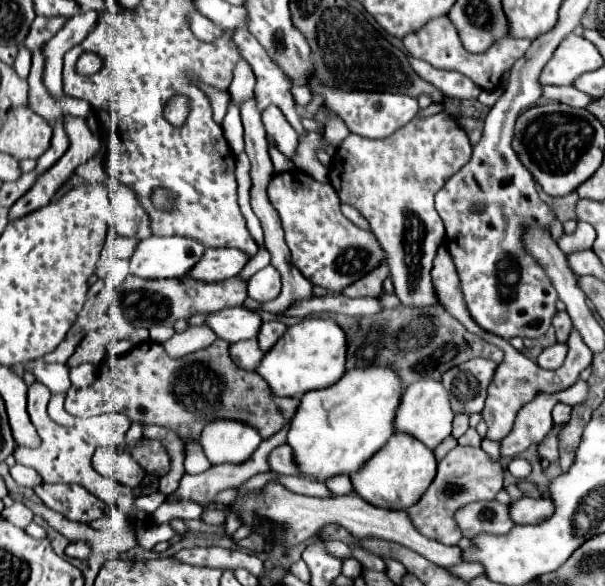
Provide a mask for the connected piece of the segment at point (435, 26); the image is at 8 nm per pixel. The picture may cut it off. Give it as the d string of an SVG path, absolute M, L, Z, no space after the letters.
M435 17L429 23L425 23L419 31L413 31L411 35L403 37L403 45L405 49L415 57L415 59L423 59L437 69L447 71L459 71L463 75L467 75L471 81L475 81L475 85L479 85L485 91L493 91L499 87L501 77L511 71L511 67L515 65L517 59L521 59L527 51L527 47L531 45L531 39L513 39L513 37L503 37L497 39L485 53L469 53L463 45L461 39L453 27L453 23L447 17Z

